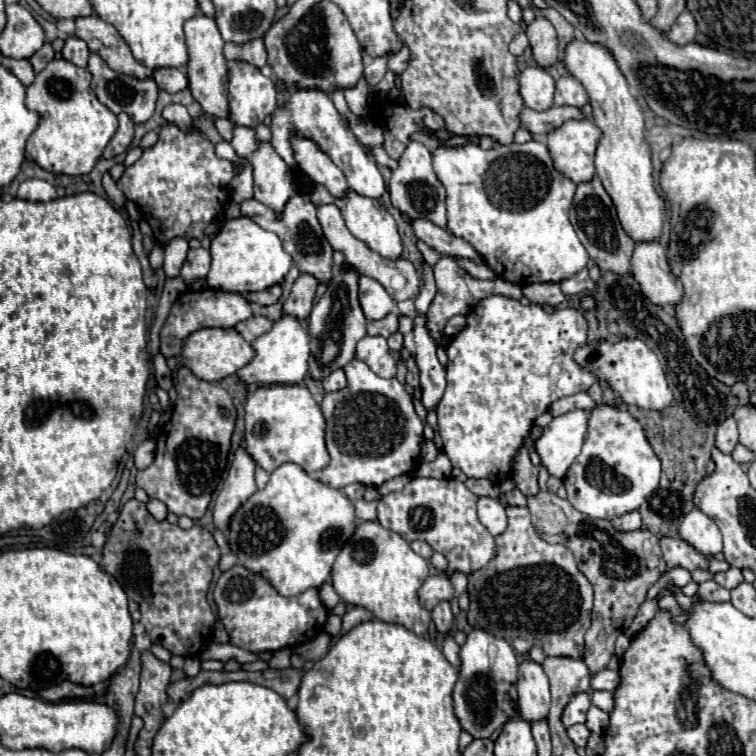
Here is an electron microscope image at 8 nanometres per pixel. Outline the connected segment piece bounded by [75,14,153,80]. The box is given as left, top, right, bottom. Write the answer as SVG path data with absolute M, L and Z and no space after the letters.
M93 14L87 18L77 18L75 26L77 26L75 36L85 40L91 52L101 54L101 58L105 58L111 70L117 70L119 74L135 76L139 80L153 76L151 68L147 68L145 64L133 58L123 36L111 24L103 22L99 16Z

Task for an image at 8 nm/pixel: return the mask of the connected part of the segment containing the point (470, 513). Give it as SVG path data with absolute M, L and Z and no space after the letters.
M413 478L403 490L391 492L379 500L377 520L383 528L397 532L407 542L425 540L433 550L441 552L449 562L447 576L455 572L469 576L497 554L495 538L477 518L477 500L479 496L455 478Z

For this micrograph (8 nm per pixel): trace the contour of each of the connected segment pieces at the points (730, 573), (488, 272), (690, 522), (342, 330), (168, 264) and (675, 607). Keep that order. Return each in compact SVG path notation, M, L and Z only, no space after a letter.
M731 566L727 572L717 572L717 574L713 576L713 580L715 580L719 586L723 586L723 588L731 590L733 586L737 586L737 584L741 584L741 582L743 582L743 574L741 574L741 570L739 570L739 568Z
M465 260L465 262L459 262L459 266L465 268L465 270L469 270L469 274L473 274L473 278L489 278L489 280L493 280L493 278L497 276L497 274L495 274L487 264L477 266L477 264Z
M693 508L681 522L679 526L679 536L689 542L691 546L695 546L701 554L717 554L723 550L723 542L721 542L721 532L717 530L715 522L701 512L699 508Z
M343 264L337 270L337 276L331 278L325 294L313 306L309 316L309 334L311 334L311 358L309 374L313 378L327 378L331 372L343 368L349 360L355 358L357 342L367 334L367 318L361 310L359 298L359 272L351 264Z
M173 238L167 246L165 246L165 262L163 262L163 270L169 278L173 276L179 276L181 272L181 266L185 262L185 256L187 256L187 250L189 250L189 244L185 238Z
M667 590L663 592L663 596L661 596L661 600L659 600L659 608L667 608L667 610L673 612L673 614L681 614L681 612L685 612L685 610L679 606L675 594L673 594L673 592L667 592Z

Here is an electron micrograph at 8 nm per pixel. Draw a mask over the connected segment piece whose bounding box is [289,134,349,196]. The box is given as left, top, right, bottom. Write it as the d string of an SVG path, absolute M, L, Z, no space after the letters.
M291 134L289 142L301 172L305 172L315 184L323 184L333 196L345 194L345 190L349 188L347 178L313 138Z

